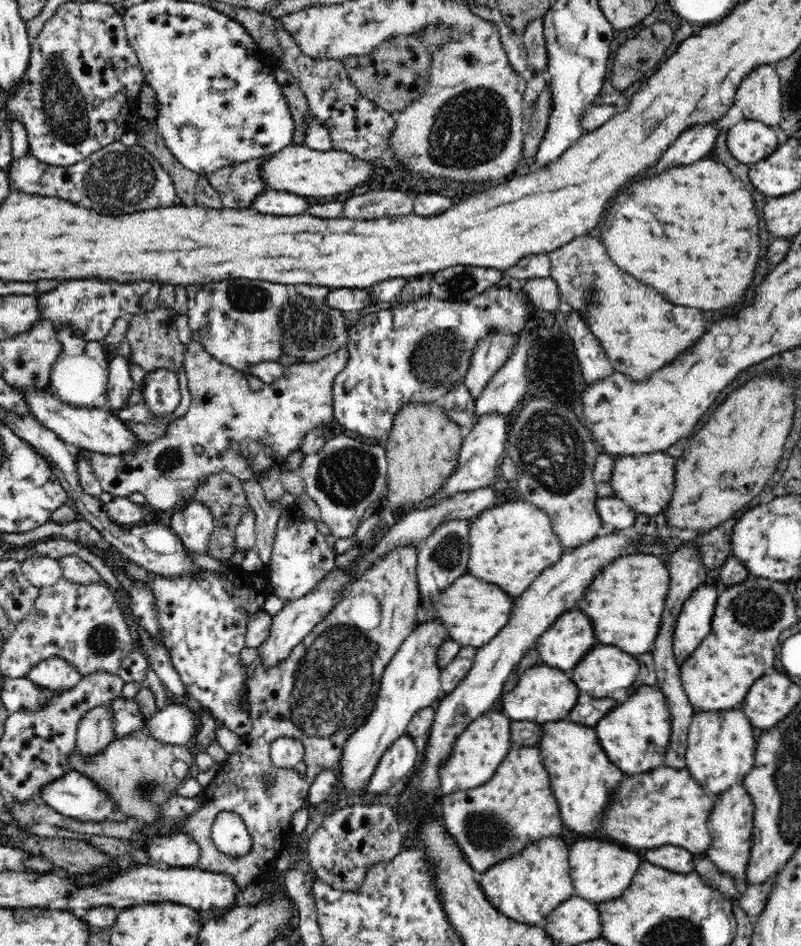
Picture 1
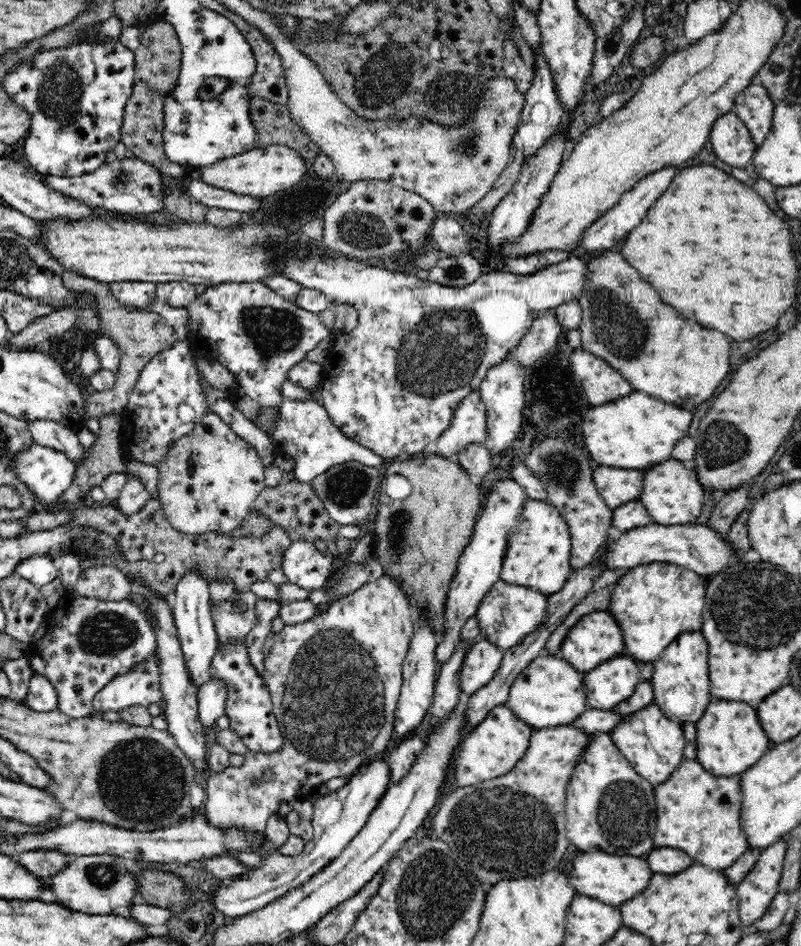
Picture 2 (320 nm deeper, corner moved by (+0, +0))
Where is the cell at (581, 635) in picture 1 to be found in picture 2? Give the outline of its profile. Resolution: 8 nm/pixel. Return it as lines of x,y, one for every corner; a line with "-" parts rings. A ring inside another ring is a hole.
592,612
566,634
558,652
578,672
588,672
608,656
622,656
624,640
620,640
620,628
608,612

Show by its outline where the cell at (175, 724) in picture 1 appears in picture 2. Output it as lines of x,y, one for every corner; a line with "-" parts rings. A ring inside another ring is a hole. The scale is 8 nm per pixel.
210,678
198,687
198,720
208,729
225,714
225,684

